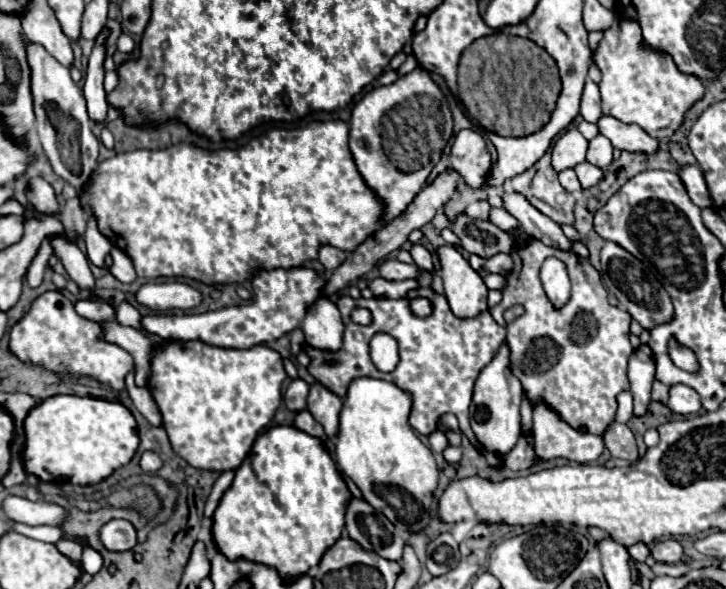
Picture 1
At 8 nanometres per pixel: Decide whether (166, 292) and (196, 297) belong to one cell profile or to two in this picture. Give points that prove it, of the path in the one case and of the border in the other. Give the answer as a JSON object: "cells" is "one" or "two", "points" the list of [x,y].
{"cells":"one","points":[[187,292]]}

